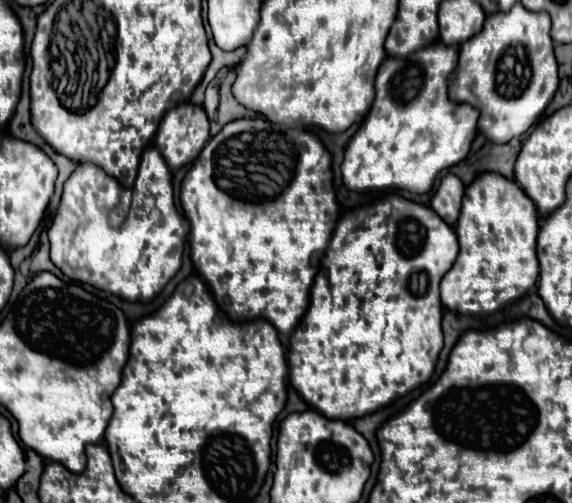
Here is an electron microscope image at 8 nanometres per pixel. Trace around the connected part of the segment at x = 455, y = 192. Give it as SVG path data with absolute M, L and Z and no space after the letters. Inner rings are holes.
M448 174L448 176L442 178L440 188L434 194L430 206L448 226L454 226L458 216L460 216L462 196L464 196L462 180L458 176L454 176L454 174Z

